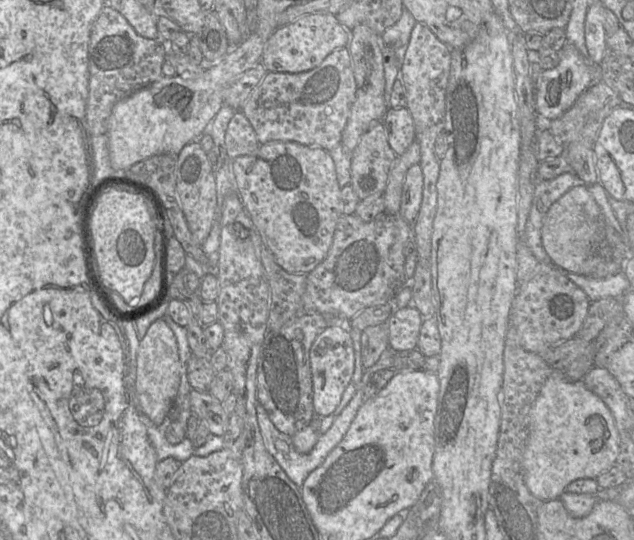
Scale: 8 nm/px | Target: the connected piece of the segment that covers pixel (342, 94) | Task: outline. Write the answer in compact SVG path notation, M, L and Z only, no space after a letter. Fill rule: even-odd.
M342 47L306 72L267 71L240 111L252 125L260 145L270 141L293 141L330 151L342 141L355 91L352 58L348 47Z

